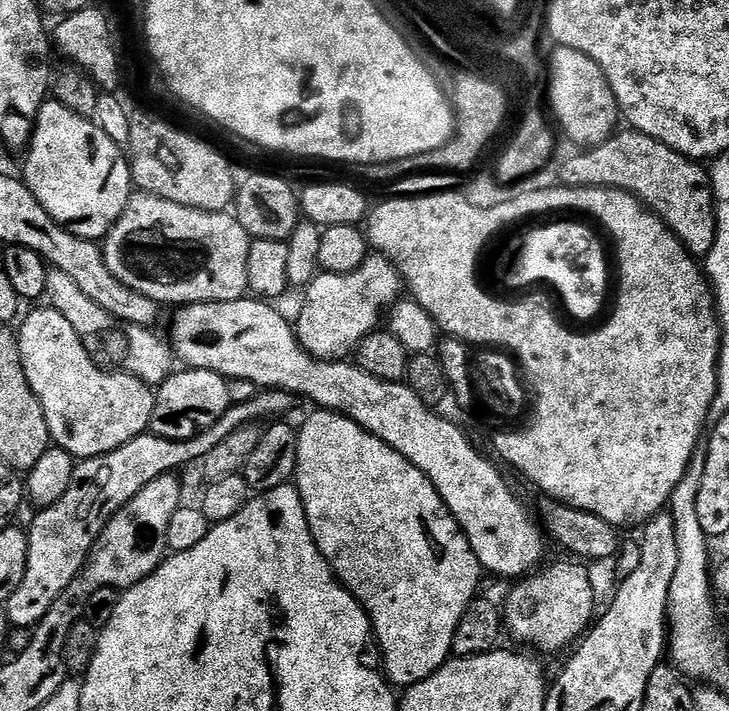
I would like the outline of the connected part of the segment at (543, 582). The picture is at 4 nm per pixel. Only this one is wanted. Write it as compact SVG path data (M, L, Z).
M568 562L572 564L552 564L541 567L539 570L523 577L519 582L511 585L512 593L508 601L502 604L502 615L507 631L512 631L516 640L521 640L529 649L540 652L560 652L563 648L571 649L587 633L594 623L596 612L596 592L592 589L592 580L583 563Z

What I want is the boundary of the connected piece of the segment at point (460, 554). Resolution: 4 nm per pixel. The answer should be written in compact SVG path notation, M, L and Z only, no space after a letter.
M316 410L313 413L313 416L298 428L296 437L298 462L294 477L295 486L300 491L300 497L306 510L310 534L320 553L332 565L332 570L341 586L366 610L372 623L374 644L380 647L380 656L384 659L382 672L388 683L400 690L409 688L430 678L430 674L434 674L440 667L447 664L452 656L454 630L458 630L458 622L462 622L462 614L466 614L466 610L472 605L473 600L477 599L479 593L476 591L480 588L480 576L482 577L480 563L466 534L461 530L460 523L450 514L450 510L442 502L438 490L434 490L430 478L426 478L426 474L422 474L422 470L418 470L418 466L414 466L409 460L402 458L402 454L398 454L398 450L386 446L386 442L382 442L376 436L371 436L365 428L358 426L350 418L339 416L336 412L323 410Z

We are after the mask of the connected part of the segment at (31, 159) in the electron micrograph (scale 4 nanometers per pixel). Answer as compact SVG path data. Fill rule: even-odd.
M53 98L45 100L38 110L32 140L23 156L22 179L34 194L34 198L38 198L38 202L46 210L46 214L50 214L50 218L64 225L78 238L103 241L108 231L118 222L118 218L122 218L129 200L134 195L132 171L122 148L107 137L95 119L79 116Z

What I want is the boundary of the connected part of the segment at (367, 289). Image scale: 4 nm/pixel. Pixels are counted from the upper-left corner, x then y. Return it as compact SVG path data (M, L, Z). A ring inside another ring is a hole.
M379 254L369 255L367 260L358 266L356 272L350 274L330 274L324 272L317 275L303 293L304 305L300 308L300 317L294 320L296 336L300 344L311 356L319 360L344 360L355 353L356 348L371 332L377 331L380 312L387 313L401 299L402 281L395 266Z

